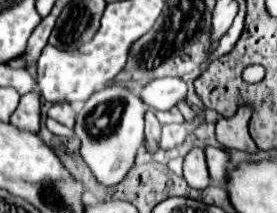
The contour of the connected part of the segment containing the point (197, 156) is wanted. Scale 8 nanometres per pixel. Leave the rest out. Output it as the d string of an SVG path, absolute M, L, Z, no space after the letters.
M192 149L184 159L184 179L194 189L206 189L210 185L210 175L206 167L206 157L202 149Z

